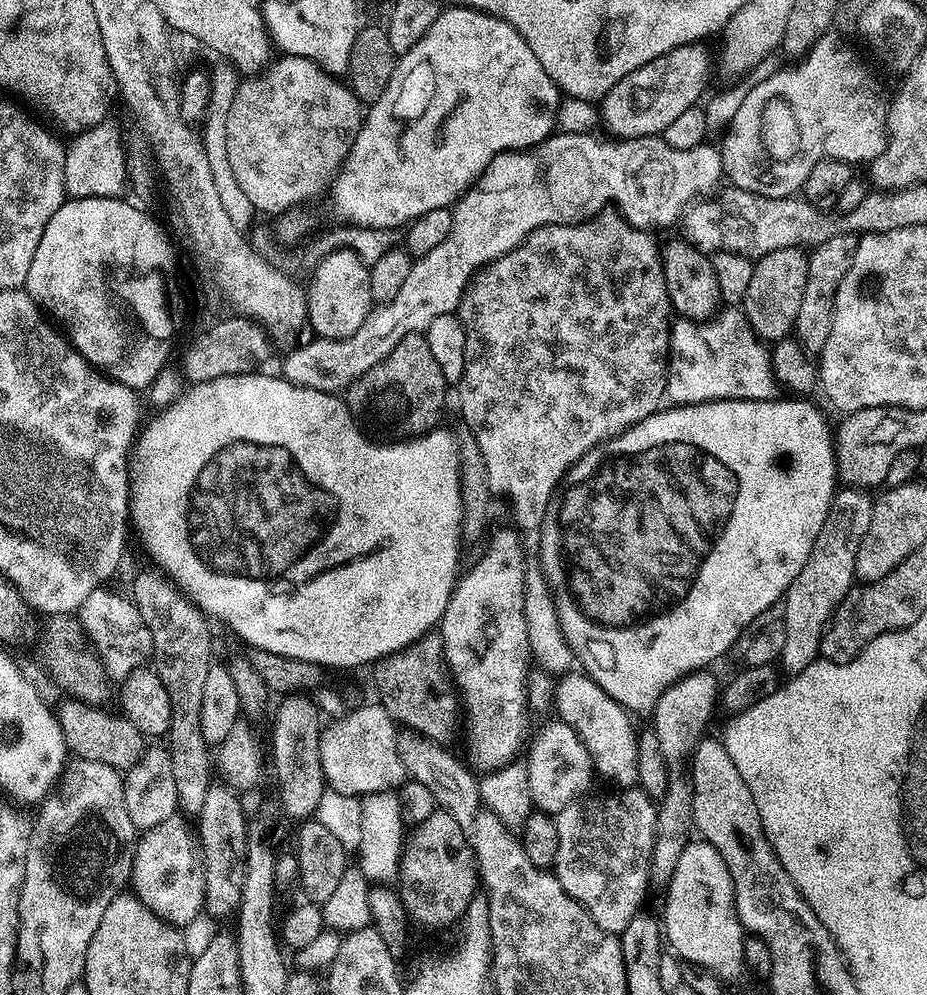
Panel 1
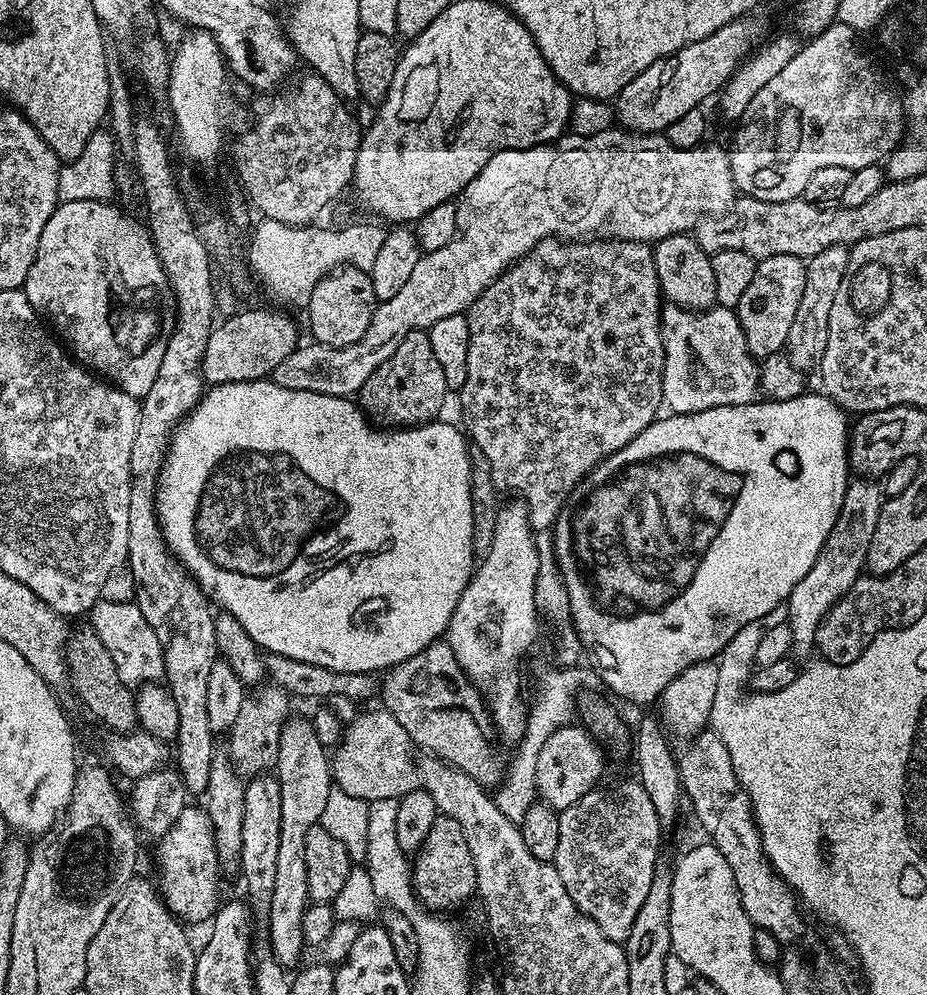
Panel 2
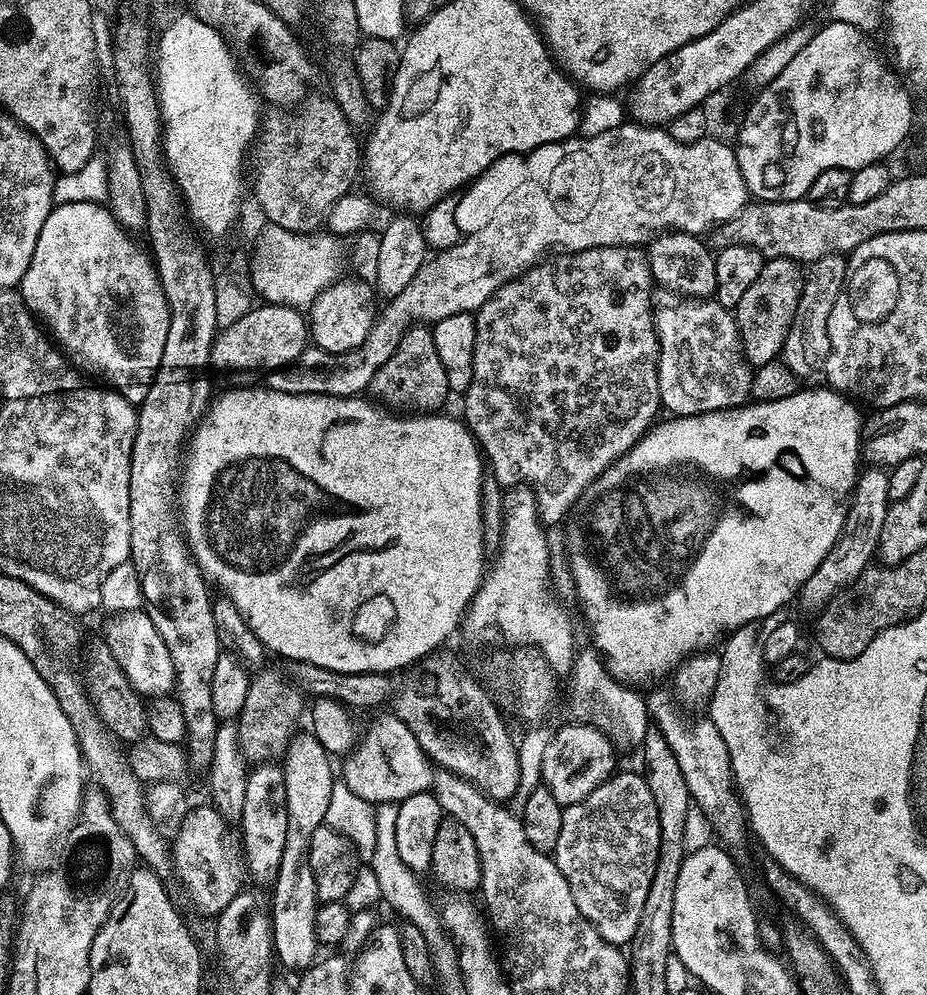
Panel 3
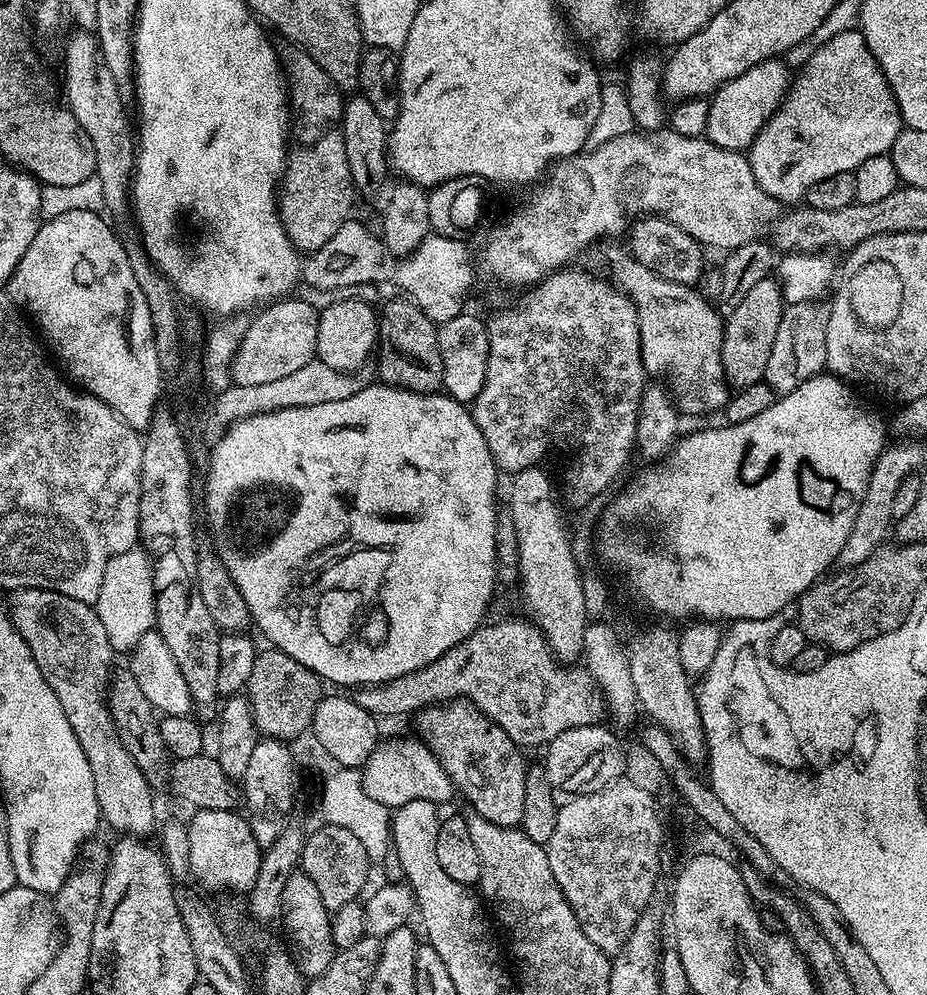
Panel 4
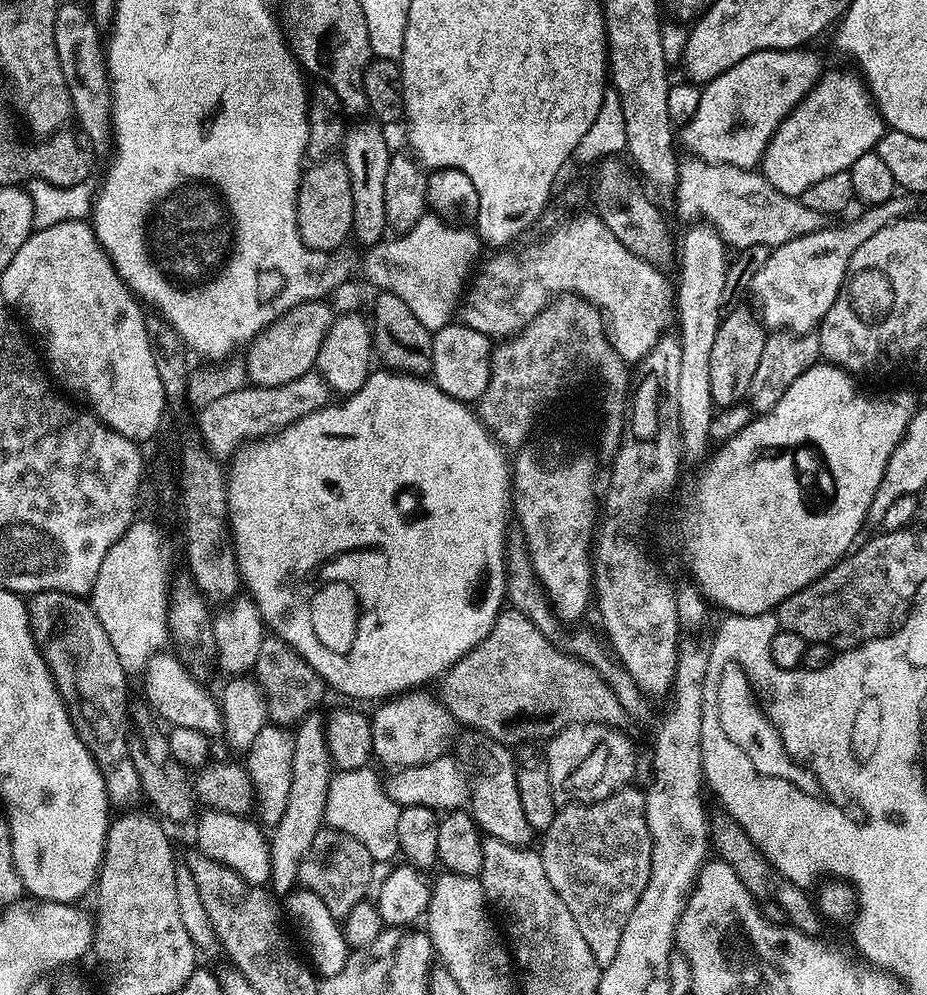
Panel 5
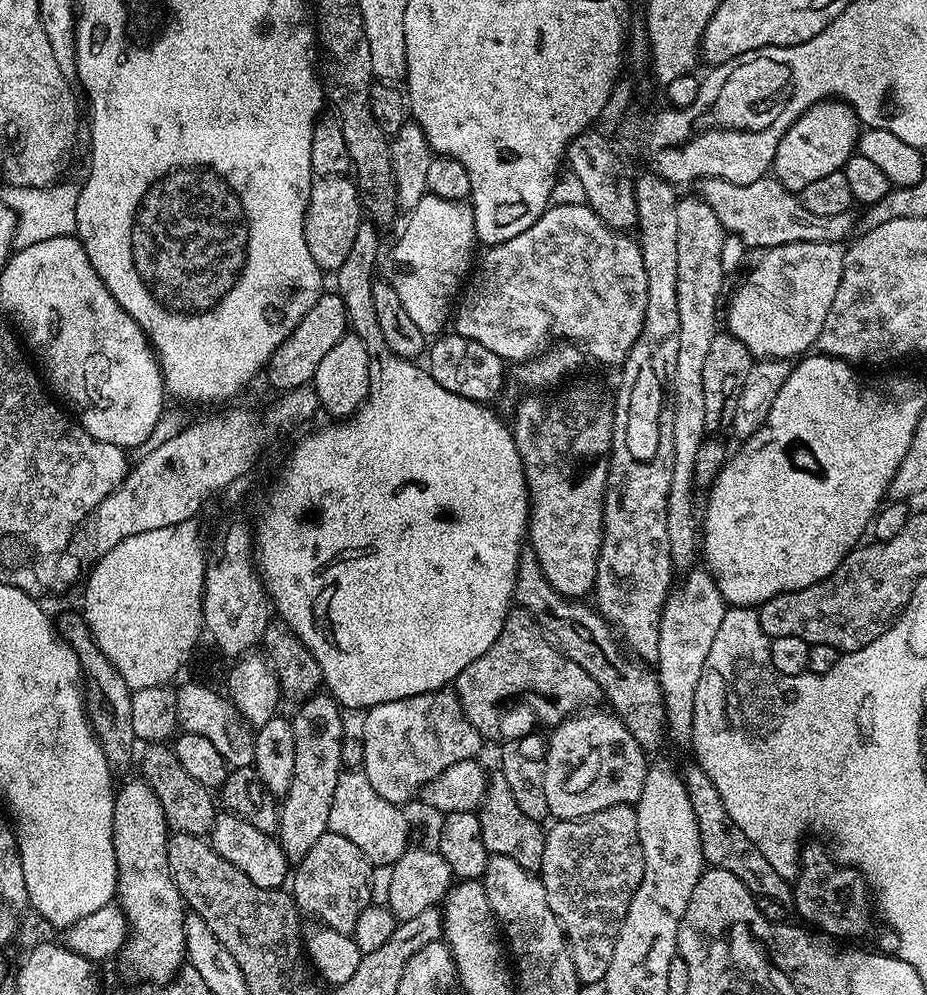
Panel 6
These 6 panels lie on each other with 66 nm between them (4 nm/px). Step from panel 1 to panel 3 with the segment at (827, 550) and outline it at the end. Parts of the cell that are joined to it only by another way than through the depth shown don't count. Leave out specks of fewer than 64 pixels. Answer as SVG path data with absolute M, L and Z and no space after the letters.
M868 466L856 477L856 488L852 491L852 498L848 505L846 522L844 523L844 535L840 541L832 547L830 554L822 558L818 570L806 578L802 589L802 596L808 600L820 600L827 602L840 591L848 587L864 573L865 568L873 563L880 547L882 538L882 526L886 523L890 494L889 473L880 466Z

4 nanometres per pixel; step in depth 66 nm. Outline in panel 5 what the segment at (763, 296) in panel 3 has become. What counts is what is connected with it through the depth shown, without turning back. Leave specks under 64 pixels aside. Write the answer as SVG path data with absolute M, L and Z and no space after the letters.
M743 306L729 311L720 321L718 334L714 334L714 346L710 349L710 394L713 405L724 409L739 405L750 390L750 378L762 359L766 339L766 329L755 315L752 316Z

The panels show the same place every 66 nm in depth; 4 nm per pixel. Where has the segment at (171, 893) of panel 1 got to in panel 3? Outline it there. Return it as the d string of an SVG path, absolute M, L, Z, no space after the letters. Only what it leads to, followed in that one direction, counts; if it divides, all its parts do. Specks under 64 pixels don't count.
M204 802L197 808L189 807L182 818L182 826L172 844L177 877L188 888L191 903L209 918L220 915L242 891L240 879L245 879L246 869L239 843L228 845L229 821L211 803Z

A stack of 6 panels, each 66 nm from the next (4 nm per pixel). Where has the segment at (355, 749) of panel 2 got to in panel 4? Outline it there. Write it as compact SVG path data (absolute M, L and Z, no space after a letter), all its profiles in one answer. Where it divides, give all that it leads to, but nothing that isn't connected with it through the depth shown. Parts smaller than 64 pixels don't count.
M392 740L389 744L380 742L362 767L366 794L370 794L374 802L382 802L382 806L390 810L418 799L444 806L451 798L452 792L454 796L452 779L440 765L440 759L429 750L427 744L412 740Z

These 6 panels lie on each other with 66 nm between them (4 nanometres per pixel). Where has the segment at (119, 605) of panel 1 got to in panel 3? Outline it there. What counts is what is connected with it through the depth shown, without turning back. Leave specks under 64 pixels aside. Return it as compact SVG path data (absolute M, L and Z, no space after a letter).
M143 610L132 611L127 613L123 618L116 618L108 628L106 642L118 662L126 678L129 679L134 690L143 698L159 698L169 695L175 689L176 675L174 674L174 662L170 662L170 650L166 650L166 642L162 642L162 634L154 630L154 622L150 622L147 612Z

